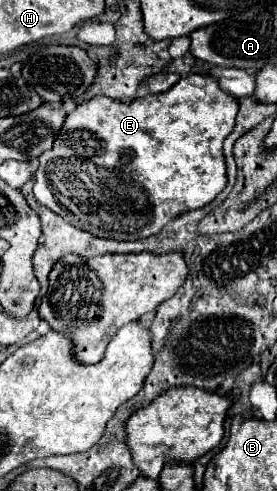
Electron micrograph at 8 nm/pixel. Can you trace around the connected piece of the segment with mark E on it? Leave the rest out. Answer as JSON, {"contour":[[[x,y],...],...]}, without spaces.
{"contour":[[[188,74],[184,78],[180,78],[180,82],[176,86],[172,86],[168,92],[164,94],[148,94],[144,98],[134,98],[132,102],[122,102],[122,100],[112,100],[108,96],[94,96],[88,102],[82,102],[80,106],[76,106],[64,120],[62,130],[56,136],[56,142],[52,146],[52,150],[40,154],[40,166],[34,174],[34,196],[36,200],[50,208],[52,212],[56,212],[60,218],[68,220],[68,224],[86,230],[94,236],[100,238],[112,238],[112,240],[142,240],[148,238],[152,234],[158,234],[170,220],[174,220],[176,216],[202,208],[206,204],[210,204],[226,186],[226,164],[224,164],[224,154],[222,154],[222,142],[224,138],[232,132],[234,128],[234,118],[238,114],[238,100],[228,94],[222,92],[216,84],[216,80],[212,80],[212,76],[206,74]]]}

